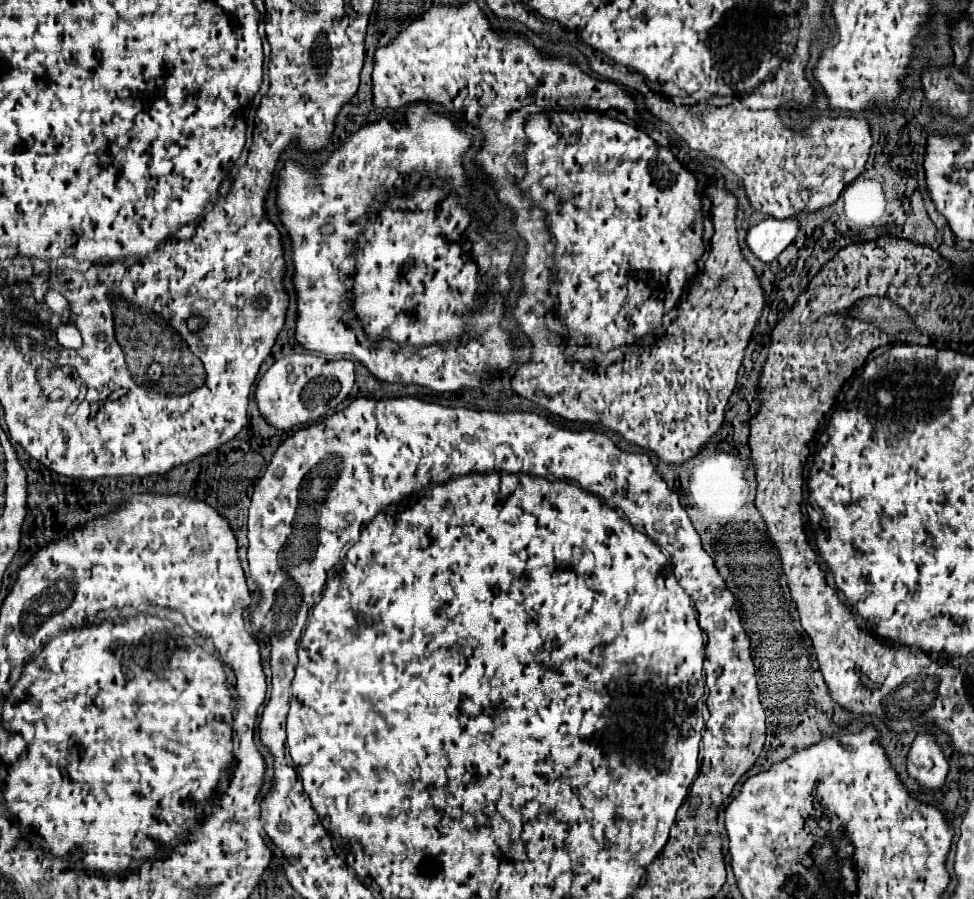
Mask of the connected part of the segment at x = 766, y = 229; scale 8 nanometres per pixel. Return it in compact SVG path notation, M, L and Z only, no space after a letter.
M765 219L759 225L747 231L747 245L751 253L763 261L771 263L797 235L797 221L779 221L779 219Z

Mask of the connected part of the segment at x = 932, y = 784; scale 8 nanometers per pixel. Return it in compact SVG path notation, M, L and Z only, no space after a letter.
M921 731L915 737L907 759L907 771L911 777L917 779L921 787L937 789L943 785L949 771L949 763L933 733Z

